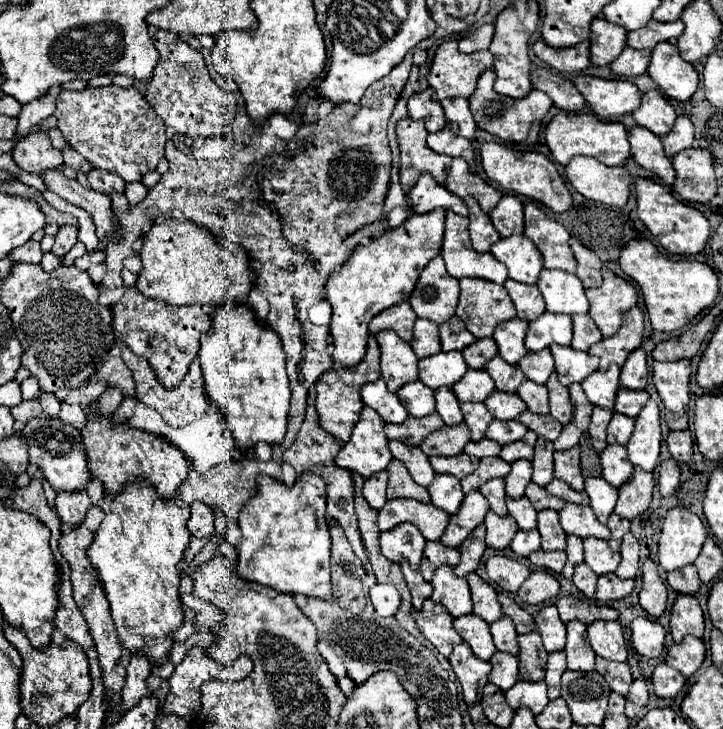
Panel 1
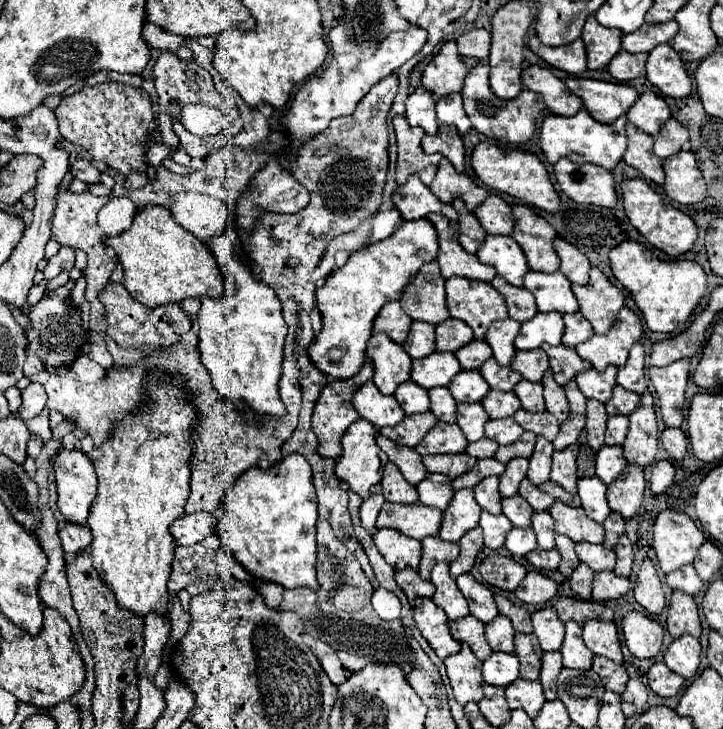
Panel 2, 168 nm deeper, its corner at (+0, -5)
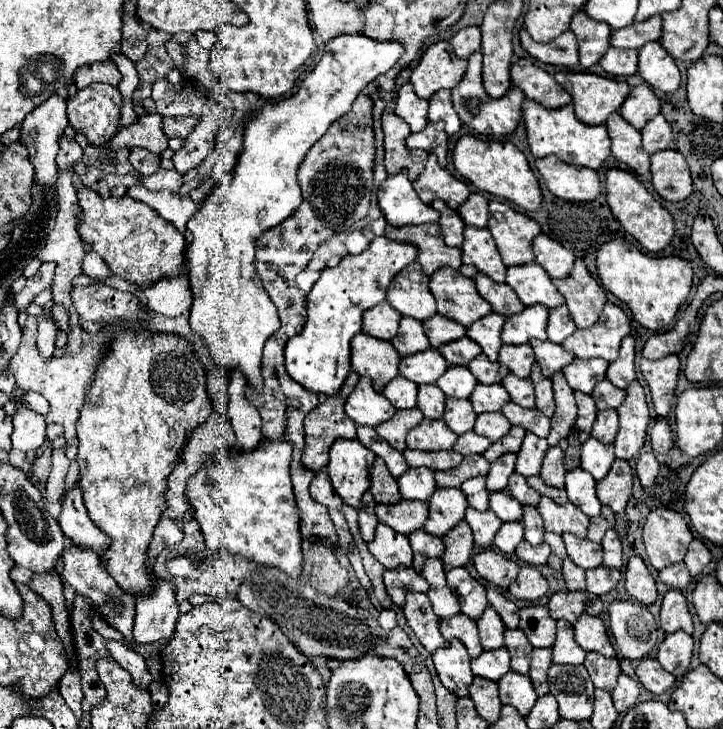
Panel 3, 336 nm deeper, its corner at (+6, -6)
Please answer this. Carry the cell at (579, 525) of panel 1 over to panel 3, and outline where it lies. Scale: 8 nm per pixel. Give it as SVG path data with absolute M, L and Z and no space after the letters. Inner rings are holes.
M542 496L540 504L536 508L538 508L540 516L544 518L544 530L546 532L554 532L554 534L572 532L578 538L586 538L586 530L588 530L590 520L572 502L556 504L554 500Z

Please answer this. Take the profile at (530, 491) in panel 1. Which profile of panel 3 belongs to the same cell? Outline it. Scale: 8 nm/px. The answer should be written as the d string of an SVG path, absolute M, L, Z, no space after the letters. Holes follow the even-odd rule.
M514 472L510 476L510 482L508 482L508 490L510 494L520 502L520 504L530 504L530 506L538 506L540 502L540 494L534 492L528 484L526 484L526 478L518 472Z

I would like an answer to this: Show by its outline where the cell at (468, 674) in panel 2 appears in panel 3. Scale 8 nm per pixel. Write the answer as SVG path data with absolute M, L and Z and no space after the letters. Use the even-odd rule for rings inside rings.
M452 640L448 648L436 650L432 660L440 682L458 698L468 696L468 686L474 676L470 670L470 656L466 646L462 646L460 640Z

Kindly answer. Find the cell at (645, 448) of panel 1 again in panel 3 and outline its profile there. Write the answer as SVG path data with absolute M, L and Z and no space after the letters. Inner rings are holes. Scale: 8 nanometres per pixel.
M634 380L626 388L626 398L618 406L618 416L620 416L620 430L614 440L616 458L630 460L642 452L648 428L646 394L644 388L638 384L638 380Z

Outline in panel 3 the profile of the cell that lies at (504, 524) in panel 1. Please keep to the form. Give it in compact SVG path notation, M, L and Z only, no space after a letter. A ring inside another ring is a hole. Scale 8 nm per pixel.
M472 506L466 508L464 520L466 520L466 522L470 524L470 528L472 528L474 542L480 544L482 548L492 546L494 536L496 536L496 532L498 532L498 528L502 526L502 520L498 520L496 514L492 514L490 510L478 512L478 510L474 510Z

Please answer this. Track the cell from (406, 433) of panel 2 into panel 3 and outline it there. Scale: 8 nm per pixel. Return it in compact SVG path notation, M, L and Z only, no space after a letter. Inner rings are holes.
M418 408L396 410L396 414L394 414L388 422L376 426L374 430L376 430L392 448L396 448L396 450L402 452L402 450L406 448L406 434L408 434L414 426L418 426L418 422L422 422L422 418L424 418L424 414L422 414Z

